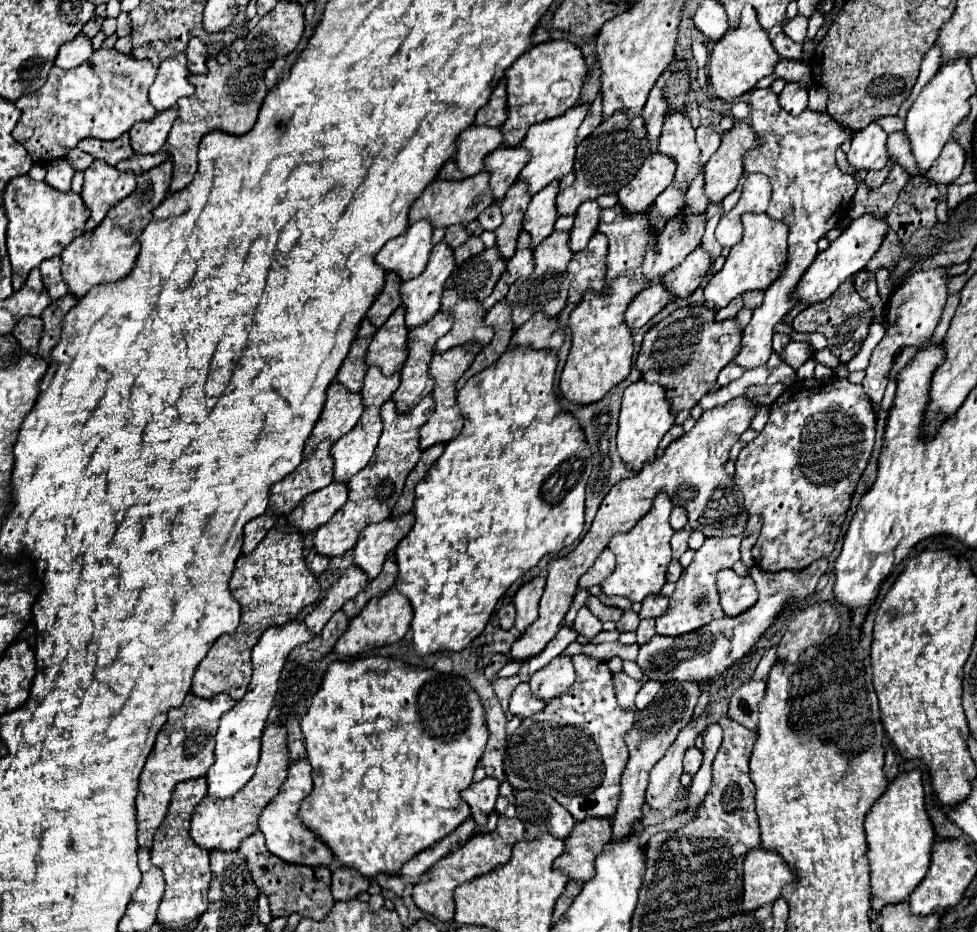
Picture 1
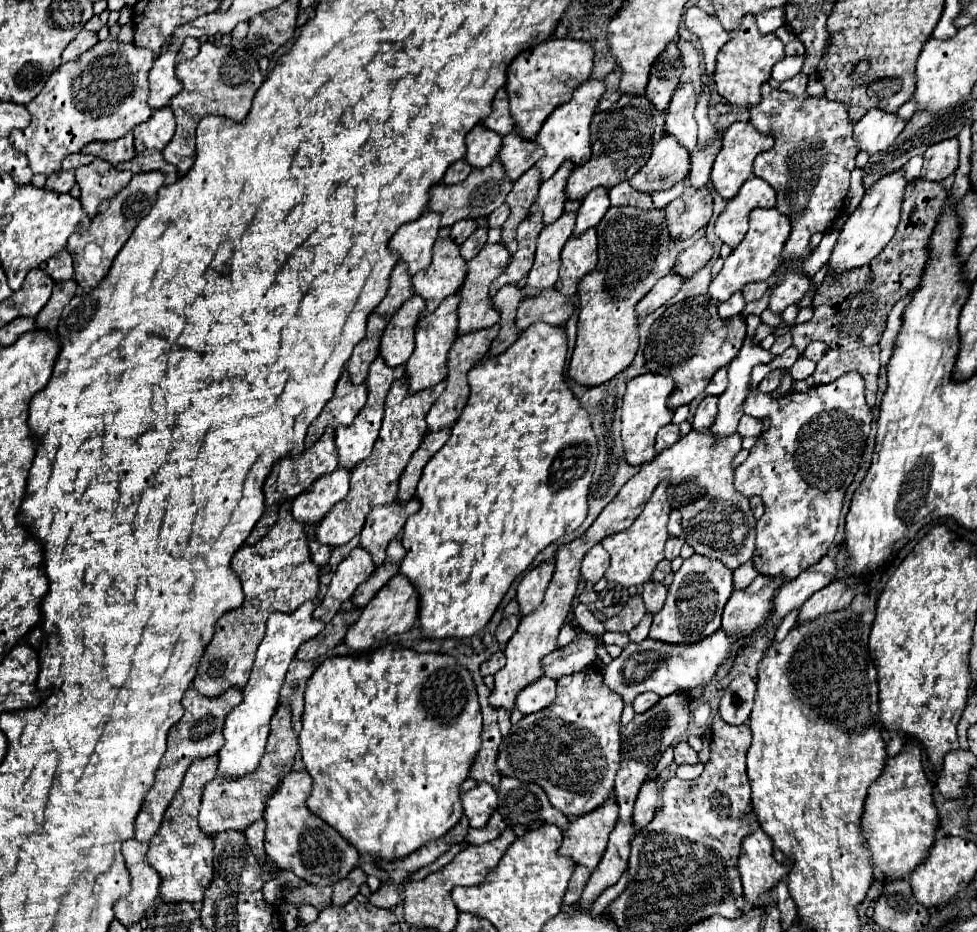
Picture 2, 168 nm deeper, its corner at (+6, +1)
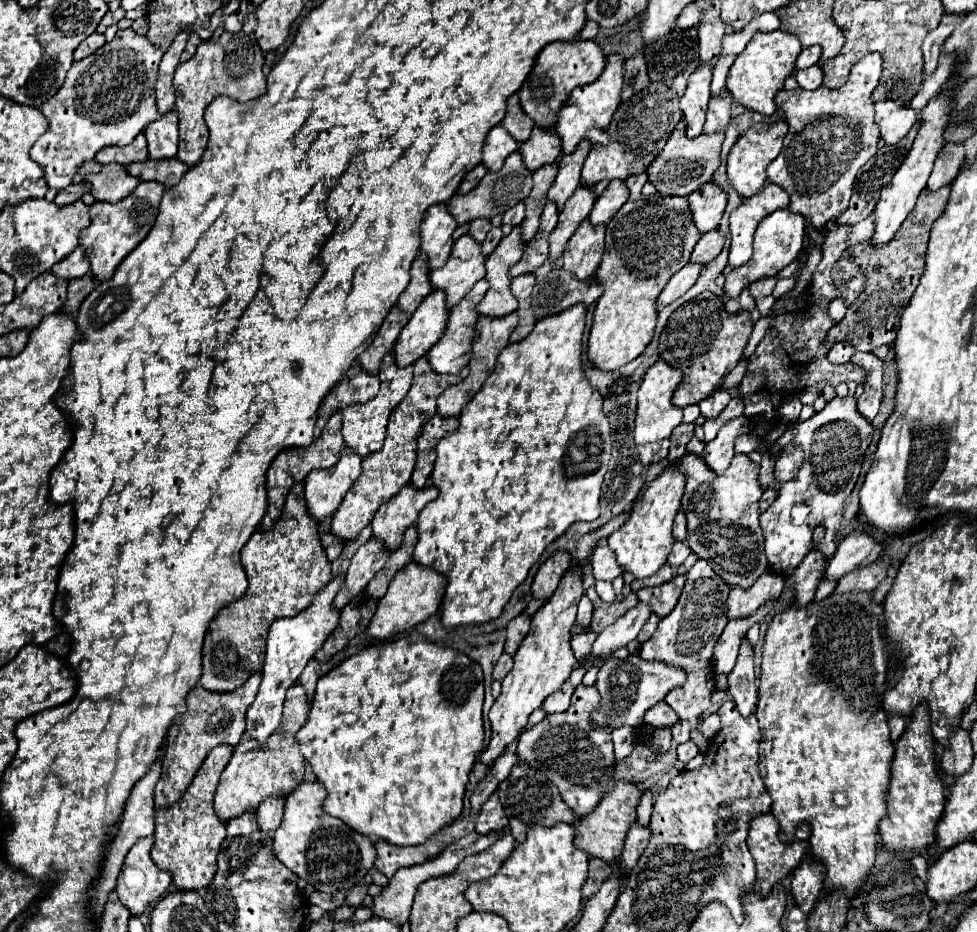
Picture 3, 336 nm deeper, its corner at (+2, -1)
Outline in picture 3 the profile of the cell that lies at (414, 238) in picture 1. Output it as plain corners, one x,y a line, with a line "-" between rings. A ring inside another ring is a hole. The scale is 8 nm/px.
434,204
426,210
420,224
420,252
428,258
428,268
442,268
452,250
452,232
456,230
456,220
448,214
444,204

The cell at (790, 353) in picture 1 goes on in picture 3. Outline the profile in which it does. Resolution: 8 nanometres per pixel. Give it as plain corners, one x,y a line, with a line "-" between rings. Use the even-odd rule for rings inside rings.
838,342
830,348
830,352
826,354
826,360
832,364
844,364
850,360
852,354
854,354
854,348
848,342

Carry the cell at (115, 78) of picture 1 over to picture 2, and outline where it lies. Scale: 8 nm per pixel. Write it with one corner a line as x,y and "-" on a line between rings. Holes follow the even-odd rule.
114,40
98,42
72,62
64,62
46,82
42,92
26,104
32,122
26,130
14,130
10,142
28,156
34,174
54,174
62,170
62,160
80,152
86,142
118,140
136,124
152,116
148,106
148,72
154,54
146,48

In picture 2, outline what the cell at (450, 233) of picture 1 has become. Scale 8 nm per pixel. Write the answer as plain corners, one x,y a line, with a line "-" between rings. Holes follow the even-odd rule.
462,220
462,222
456,222
456,224
452,226
450,238
452,238
456,244
462,244
476,228
478,228
478,224
476,224
474,220

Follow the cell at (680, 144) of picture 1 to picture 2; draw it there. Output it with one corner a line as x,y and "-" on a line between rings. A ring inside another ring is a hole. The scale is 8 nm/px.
692,82
680,84
668,106
666,134
678,138
678,142
686,146
688,150
694,150
698,142
698,126
694,120
694,108
696,108
696,92
694,92

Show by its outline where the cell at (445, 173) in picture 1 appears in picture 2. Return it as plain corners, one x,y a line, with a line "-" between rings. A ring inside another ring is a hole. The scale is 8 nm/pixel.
460,160
458,164
452,164
450,168
448,168
448,172
446,172
446,176
444,176
444,184
460,184
468,174
470,174
470,170
472,170
472,166
468,164
468,162
464,162
464,160

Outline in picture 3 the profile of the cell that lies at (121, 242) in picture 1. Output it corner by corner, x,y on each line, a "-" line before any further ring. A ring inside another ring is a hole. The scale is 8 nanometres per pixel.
140,182
138,188
126,196
124,200
110,204
110,202
94,202
90,206
90,226
80,232
80,246
84,246
86,258
90,260
90,272
96,282
106,282
112,278
116,266
126,258
128,252
132,252
140,240
150,232
160,198
164,194
164,186
158,182

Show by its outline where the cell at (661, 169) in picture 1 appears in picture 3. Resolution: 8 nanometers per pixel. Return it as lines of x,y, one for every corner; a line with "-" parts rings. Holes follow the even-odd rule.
682,120
676,126
676,130
670,134
664,150
656,156
656,160
646,170
648,180
664,196
688,196
702,184
710,182
712,174
720,166
720,146
722,146
724,134
712,134
712,136
702,134
702,136
690,140
690,138
686,138
684,130
686,130
686,122

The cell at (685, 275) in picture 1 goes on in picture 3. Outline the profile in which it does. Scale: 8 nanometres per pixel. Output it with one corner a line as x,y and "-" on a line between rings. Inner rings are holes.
718,230
706,232
702,234
702,238
698,240
692,256
690,256
690,264
708,264
710,260
714,260
718,256
718,252
722,252
724,246
724,236

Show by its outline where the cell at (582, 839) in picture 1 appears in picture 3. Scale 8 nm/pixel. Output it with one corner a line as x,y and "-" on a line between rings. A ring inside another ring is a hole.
618,782
606,796
600,800
598,808
590,812
590,816
584,816
578,826
576,826
576,836
574,836
574,846
584,850
592,858
600,858
606,862
614,862
624,848
624,838
630,828
630,824
636,818
636,804
640,798
640,788
630,782

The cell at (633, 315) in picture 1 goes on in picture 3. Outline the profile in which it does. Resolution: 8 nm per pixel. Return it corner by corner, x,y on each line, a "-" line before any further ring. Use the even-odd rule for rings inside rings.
686,264
674,278
670,278
670,282
664,286
664,290
660,292
660,296
656,300
658,306
666,306
666,304
678,300
684,292
688,292
700,274
700,268
702,268
700,264

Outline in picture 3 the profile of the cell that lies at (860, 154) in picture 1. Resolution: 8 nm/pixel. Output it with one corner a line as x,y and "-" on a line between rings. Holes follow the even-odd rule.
880,100
880,102
876,102
874,118
880,128
882,140
886,144
896,144
898,140
902,140
908,134
908,130
916,122
918,114
904,104
896,104
892,100

